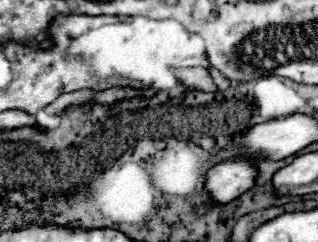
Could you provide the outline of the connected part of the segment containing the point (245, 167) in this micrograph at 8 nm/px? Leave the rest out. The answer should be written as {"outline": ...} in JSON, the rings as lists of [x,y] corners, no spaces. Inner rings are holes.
{"outline":[[[236,158],[216,164],[208,170],[204,190],[214,204],[230,204],[234,198],[254,186],[256,166],[248,158]]]}

